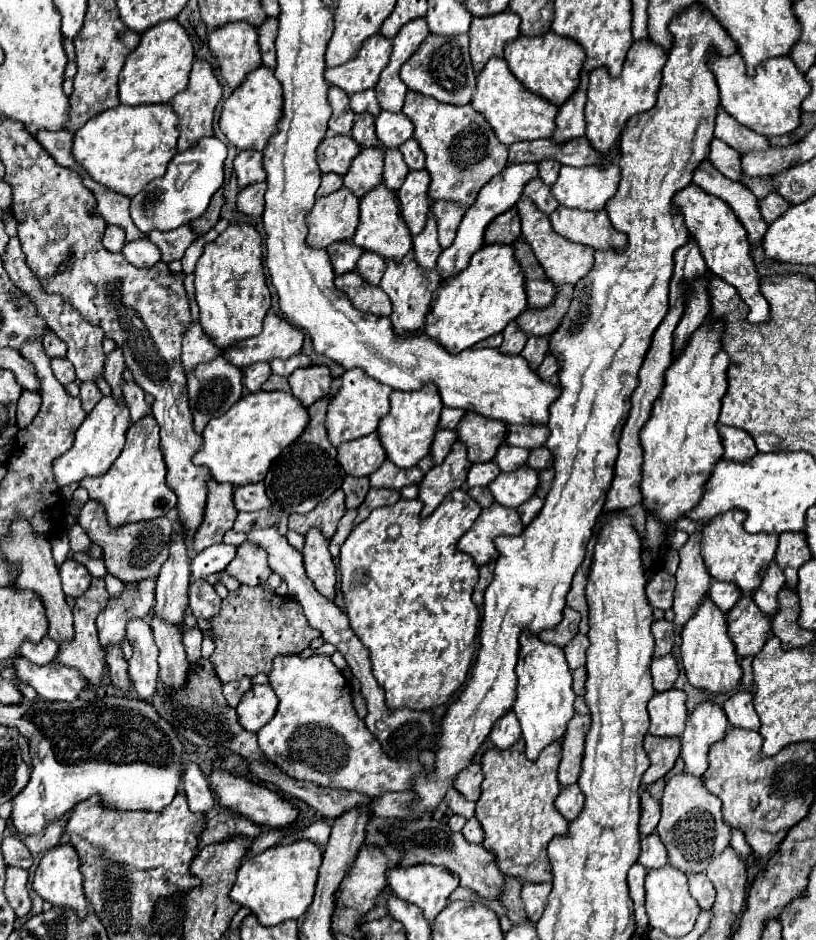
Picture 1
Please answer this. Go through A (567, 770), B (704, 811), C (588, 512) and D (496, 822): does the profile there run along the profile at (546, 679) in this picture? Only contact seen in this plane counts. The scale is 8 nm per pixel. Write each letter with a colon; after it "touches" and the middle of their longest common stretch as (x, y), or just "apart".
A: touches (567, 726)
B: apart
C: touches (517, 662)
D: touches (540, 753)

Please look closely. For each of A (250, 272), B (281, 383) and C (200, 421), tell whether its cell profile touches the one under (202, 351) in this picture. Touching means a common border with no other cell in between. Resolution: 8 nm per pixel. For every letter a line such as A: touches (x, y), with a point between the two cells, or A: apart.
A: touches (209, 336)
B: apart
C: touches (204, 361)

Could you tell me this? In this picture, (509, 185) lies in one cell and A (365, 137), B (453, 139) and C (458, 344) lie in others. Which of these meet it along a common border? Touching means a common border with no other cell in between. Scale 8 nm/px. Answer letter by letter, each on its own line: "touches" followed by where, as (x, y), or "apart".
A: apart
B: touches (485, 184)
C: touches (480, 247)

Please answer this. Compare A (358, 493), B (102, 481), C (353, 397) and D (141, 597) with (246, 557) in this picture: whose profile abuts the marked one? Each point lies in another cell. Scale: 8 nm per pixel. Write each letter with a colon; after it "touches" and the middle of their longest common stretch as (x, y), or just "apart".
A: apart
B: apart
C: apart
D: apart

